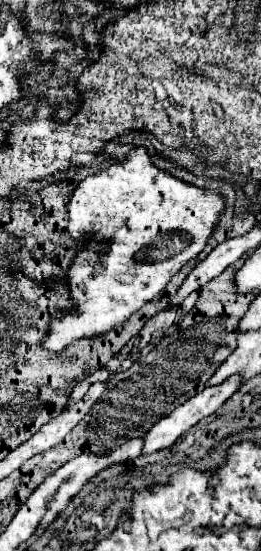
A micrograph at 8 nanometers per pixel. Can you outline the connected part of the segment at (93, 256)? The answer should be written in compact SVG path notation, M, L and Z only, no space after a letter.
M143 147L131 149L127 161L113 163L109 169L97 175L85 177L77 185L69 201L67 231L75 241L83 241L83 245L73 255L73 261L67 269L67 285L73 307L61 311L59 319L51 319L47 327L47 335L39 341L39 347L61 353L77 339L101 337L103 333L127 321L131 313L141 309L153 297L161 295L169 279L189 259L199 257L199 253L205 249L205 241L213 233L213 227L221 211L223 211L223 199L219 193L201 191L193 185L175 179L167 171L157 169Z

